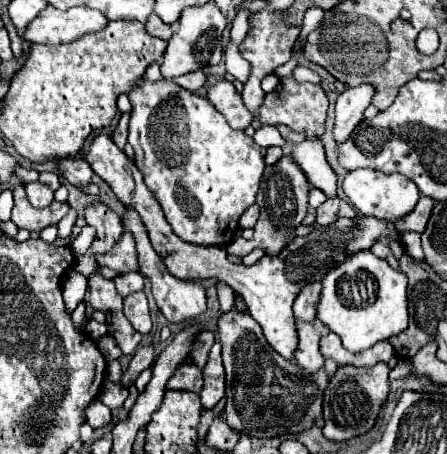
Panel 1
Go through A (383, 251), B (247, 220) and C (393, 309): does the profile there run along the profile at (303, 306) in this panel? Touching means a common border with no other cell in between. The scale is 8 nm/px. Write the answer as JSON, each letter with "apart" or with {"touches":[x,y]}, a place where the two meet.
{"A":"apart","B":"apart","C":{"touches":[319,300]}}

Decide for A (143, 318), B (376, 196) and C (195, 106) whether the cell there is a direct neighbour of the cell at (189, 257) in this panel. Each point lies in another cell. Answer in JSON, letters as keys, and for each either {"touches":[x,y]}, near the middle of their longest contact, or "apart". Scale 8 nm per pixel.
{"A":"apart","B":{"touches":[390,219]},"C":{"touches":[165,215]}}

